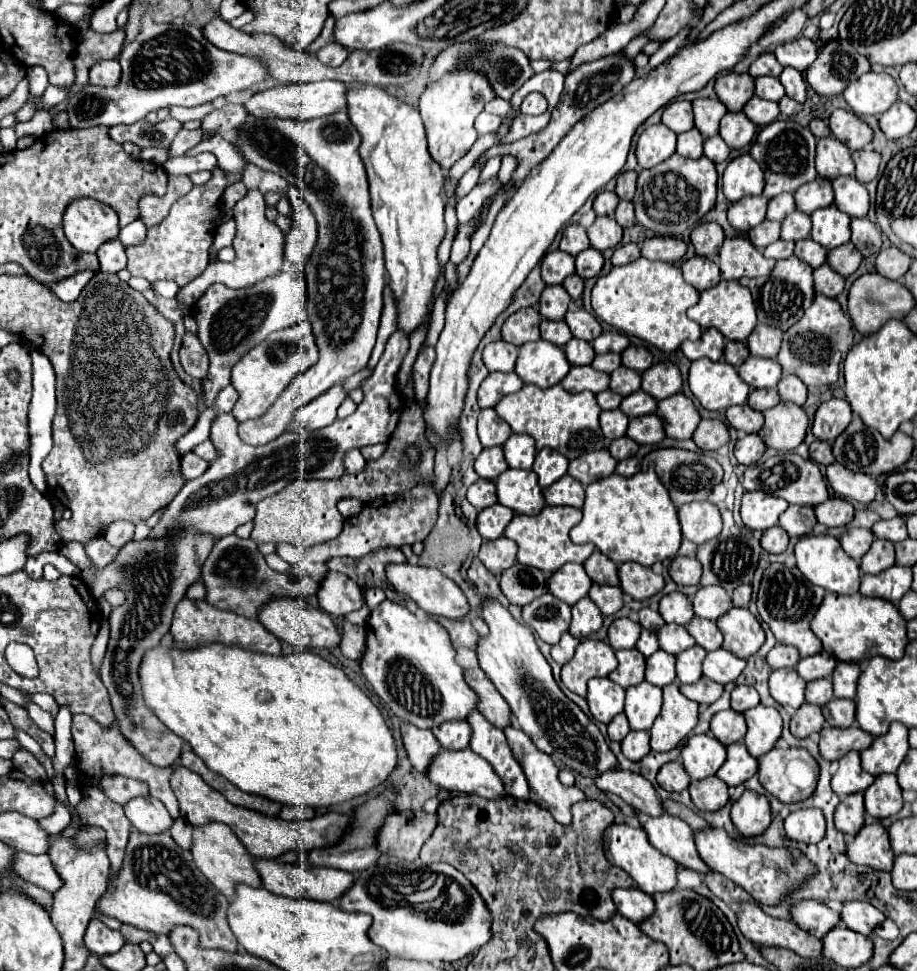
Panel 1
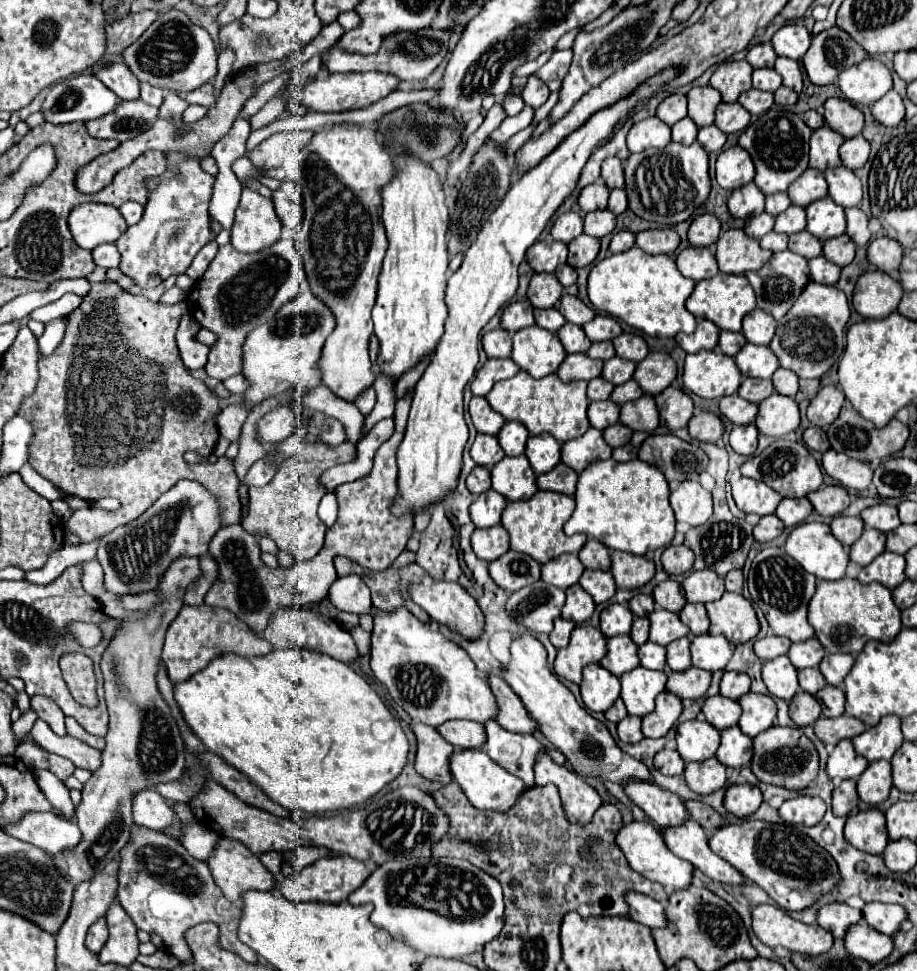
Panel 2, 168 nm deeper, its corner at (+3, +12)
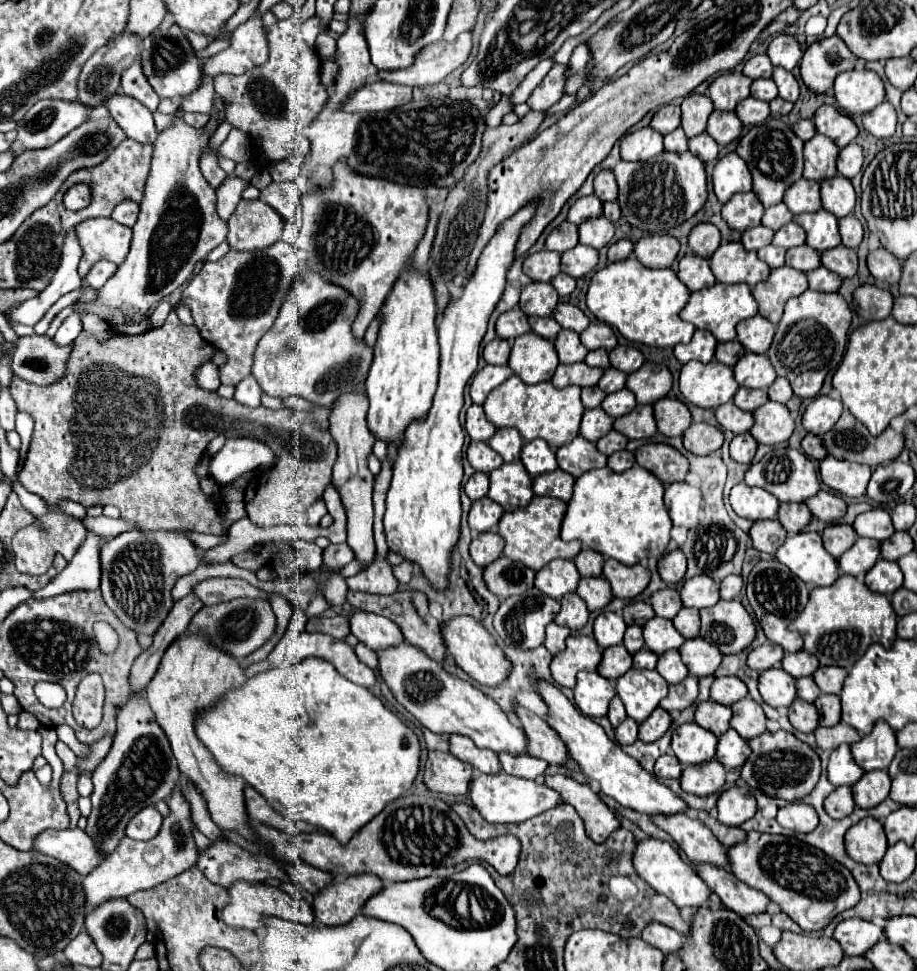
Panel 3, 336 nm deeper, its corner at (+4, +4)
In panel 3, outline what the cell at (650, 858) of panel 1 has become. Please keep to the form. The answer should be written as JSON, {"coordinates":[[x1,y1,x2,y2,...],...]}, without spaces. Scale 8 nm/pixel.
{"coordinates":[[643,839,637,843,637,851,633,851,633,867,641,879,651,885,657,893,667,895,677,907,701,907,707,899,711,889,705,885,703,879,697,877,695,869,681,859,675,847,671,843,661,839]]}

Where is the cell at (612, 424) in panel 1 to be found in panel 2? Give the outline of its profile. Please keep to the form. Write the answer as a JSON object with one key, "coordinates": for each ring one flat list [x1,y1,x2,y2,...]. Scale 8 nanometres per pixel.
{"coordinates":[[610,399,592,401,590,407,588,407,588,421,590,421,592,427,596,427,600,431,618,423,618,417,620,417,620,407]]}

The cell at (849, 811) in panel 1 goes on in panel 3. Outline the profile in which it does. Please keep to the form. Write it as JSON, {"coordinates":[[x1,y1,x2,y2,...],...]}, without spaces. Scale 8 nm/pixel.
{"coordinates":[[837,787,827,799,825,799,825,811,833,819,845,819,853,813,855,801,851,795,851,787]]}

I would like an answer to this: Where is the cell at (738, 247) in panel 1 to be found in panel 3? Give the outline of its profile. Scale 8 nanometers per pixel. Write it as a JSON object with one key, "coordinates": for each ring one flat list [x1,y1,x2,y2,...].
{"coordinates":[[727,243,719,245,719,249,713,253,711,271,719,283,747,283,749,287,755,287,759,281,769,277,771,269,757,257,757,253,747,251,741,243]]}

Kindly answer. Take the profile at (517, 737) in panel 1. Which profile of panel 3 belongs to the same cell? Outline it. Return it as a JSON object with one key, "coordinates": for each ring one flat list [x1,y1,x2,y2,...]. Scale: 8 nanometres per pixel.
{"coordinates":[[547,775,545,785,555,789,561,795,563,803,569,803,575,807,575,811,581,815,585,823,587,835,595,843,603,843,619,827,619,819,599,799,599,795,595,795,589,789,589,785,581,785,575,779,565,775]]}

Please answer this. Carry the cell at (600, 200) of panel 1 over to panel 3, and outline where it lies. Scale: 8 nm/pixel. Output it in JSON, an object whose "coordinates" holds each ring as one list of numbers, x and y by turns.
{"coordinates":[[587,195,587,197,579,197,571,209,569,209,569,215,567,219,575,225,579,225,581,221,585,219,595,219,601,215,601,207,603,207,603,201,597,199,595,195]]}

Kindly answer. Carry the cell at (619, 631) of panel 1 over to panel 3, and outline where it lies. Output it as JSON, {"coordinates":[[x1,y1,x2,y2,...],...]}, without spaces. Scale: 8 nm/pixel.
{"coordinates":[[605,611,601,613,597,619,595,619,595,639,597,643,607,649,607,647,613,647,613,645,621,645,623,643,623,635,625,635,625,621,621,615,617,613,611,613,611,611]]}

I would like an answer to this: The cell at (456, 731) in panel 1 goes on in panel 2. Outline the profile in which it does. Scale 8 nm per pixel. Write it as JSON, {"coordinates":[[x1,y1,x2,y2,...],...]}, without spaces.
{"coordinates":[[460,719,444,723,438,731,444,739,448,739,454,747,460,749,480,749,486,743,486,729,480,723,470,723]]}

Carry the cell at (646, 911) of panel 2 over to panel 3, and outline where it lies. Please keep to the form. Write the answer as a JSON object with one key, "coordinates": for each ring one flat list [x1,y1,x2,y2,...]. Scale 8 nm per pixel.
{"coordinates":[[649,923,645,929,643,929,643,935,641,935,647,943,655,945,657,949,661,949,665,955,667,953,675,953,681,945,683,945,683,935,665,927,663,923]]}

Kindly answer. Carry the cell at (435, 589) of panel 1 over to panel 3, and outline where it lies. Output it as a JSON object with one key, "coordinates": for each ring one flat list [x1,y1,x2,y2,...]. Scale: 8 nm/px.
{"coordinates":[[453,617,451,621,445,621,441,623,441,633,443,633,443,639,445,639,445,645,447,645,447,651,453,655,455,663,465,671,469,673,475,681,483,683,483,685,497,685,501,683,507,673,509,673,509,661,505,659,503,651,497,647,495,639,485,631,485,627,481,627,481,623,477,623,477,619,473,617]]}

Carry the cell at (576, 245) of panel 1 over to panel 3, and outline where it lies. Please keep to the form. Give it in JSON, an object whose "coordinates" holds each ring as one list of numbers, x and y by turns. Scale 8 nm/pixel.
{"coordinates":[[563,221,559,227,555,227,549,233,549,237,545,241,545,249,557,251,557,253,565,253,565,251,573,249,577,243,579,243,579,239,577,239,577,225,569,223,569,221]]}

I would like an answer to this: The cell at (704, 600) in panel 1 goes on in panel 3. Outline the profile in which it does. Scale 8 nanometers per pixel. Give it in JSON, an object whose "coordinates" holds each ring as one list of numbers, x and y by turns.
{"coordinates":[[697,575,687,579,681,589,681,601,685,607,703,609,713,607,719,601,719,585,707,575]]}

